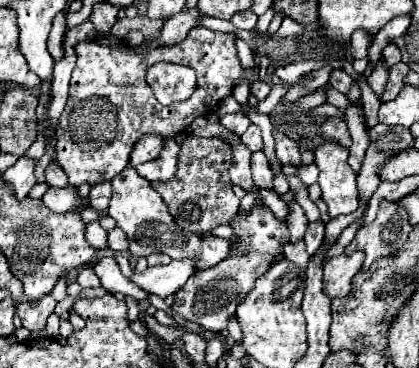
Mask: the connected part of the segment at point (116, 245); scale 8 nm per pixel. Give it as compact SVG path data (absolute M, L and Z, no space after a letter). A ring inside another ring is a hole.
M113 228L109 230L109 248L111 250L119 250L119 252L127 252L129 250L129 240L127 234L121 228Z

